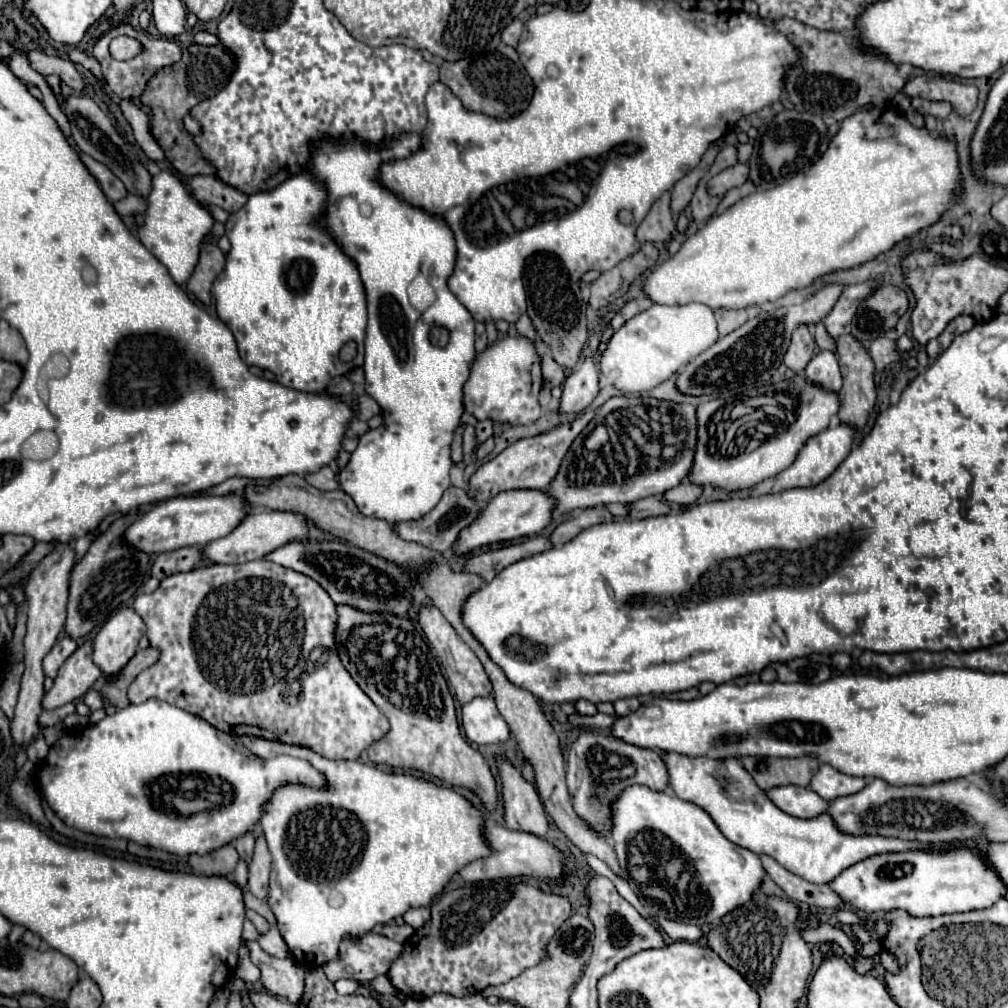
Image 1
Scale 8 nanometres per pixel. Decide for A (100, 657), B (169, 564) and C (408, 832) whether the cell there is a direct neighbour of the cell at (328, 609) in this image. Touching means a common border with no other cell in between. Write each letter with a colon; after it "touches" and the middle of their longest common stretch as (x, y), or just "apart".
A: touches (140, 617)
B: touches (182, 572)
C: touches (298, 745)

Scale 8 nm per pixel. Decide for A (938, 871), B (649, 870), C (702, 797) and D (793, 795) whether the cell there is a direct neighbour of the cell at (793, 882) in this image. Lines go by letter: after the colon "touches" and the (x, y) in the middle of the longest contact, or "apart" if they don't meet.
A: touches (836, 893)
B: touches (761, 864)
C: touches (791, 871)
D: apart

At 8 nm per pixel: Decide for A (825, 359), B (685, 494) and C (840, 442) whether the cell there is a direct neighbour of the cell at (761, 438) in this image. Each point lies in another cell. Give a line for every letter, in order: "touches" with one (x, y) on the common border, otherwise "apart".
A: touches (818, 385)
B: touches (695, 483)
C: touches (799, 451)

